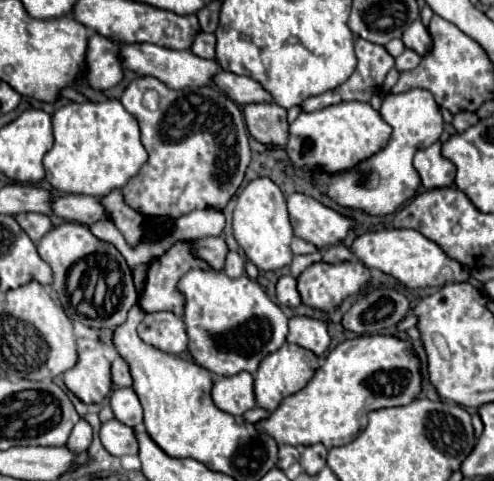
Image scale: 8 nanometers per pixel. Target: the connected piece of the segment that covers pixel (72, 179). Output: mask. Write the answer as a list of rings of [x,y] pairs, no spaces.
[[[111,99],[103,103],[67,103],[53,113],[55,145],[43,157],[45,179],[63,193],[103,197],[113,189],[121,189],[129,177],[133,177],[147,161],[147,151],[139,141],[139,127],[131,113],[125,111],[121,101]]]

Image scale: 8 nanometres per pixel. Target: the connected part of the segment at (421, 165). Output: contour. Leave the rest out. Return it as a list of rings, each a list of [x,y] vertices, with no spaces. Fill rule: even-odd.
[[[441,141],[433,143],[427,149],[419,149],[415,153],[413,161],[421,185],[425,189],[437,189],[437,187],[451,187],[455,177],[455,167],[441,155]]]

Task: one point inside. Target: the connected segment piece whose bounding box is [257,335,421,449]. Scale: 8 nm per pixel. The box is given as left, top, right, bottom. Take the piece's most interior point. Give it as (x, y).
(370, 372)

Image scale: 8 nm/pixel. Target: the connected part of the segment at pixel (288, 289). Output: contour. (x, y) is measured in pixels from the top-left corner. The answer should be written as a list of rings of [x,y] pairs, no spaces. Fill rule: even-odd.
[[[283,275],[277,281],[277,301],[287,307],[297,307],[301,303],[297,293],[297,281],[291,275]]]

